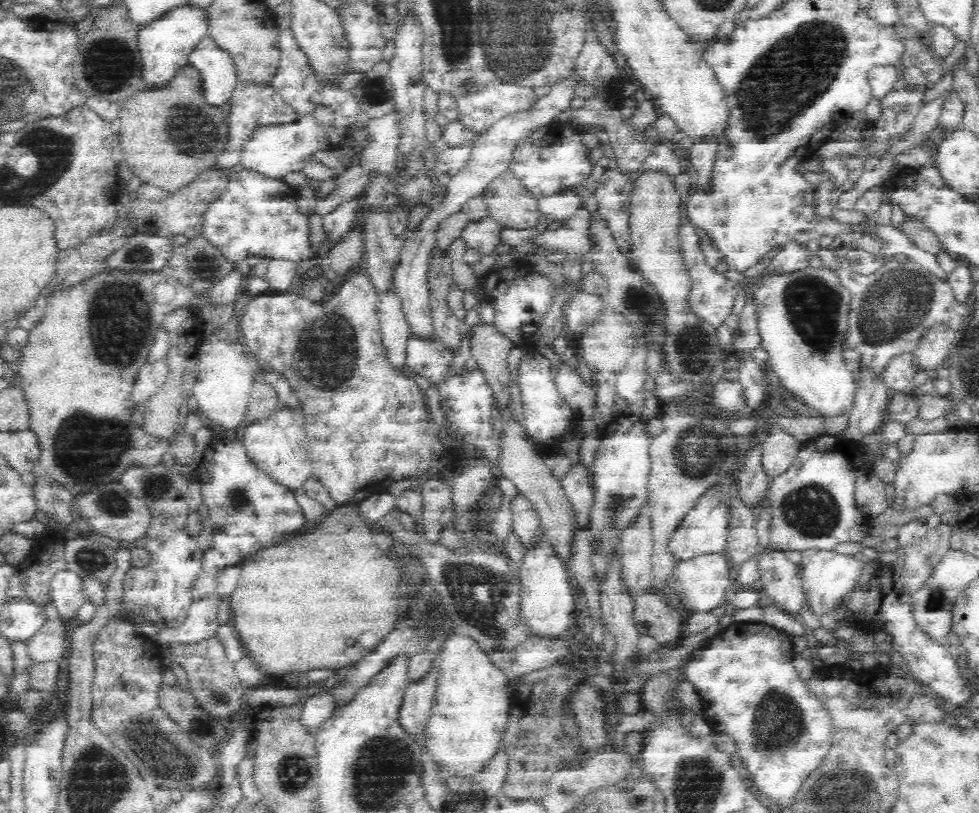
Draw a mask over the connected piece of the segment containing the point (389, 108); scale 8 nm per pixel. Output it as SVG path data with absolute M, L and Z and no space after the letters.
M379 62L350 90L358 99L362 114L370 119L379 119L395 110L389 68L390 63Z

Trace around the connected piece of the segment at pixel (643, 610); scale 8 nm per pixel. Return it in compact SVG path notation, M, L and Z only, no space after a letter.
M656 592L638 596L633 606L633 621L638 632L652 636L660 649L681 641L682 615L682 610L672 609L666 597Z

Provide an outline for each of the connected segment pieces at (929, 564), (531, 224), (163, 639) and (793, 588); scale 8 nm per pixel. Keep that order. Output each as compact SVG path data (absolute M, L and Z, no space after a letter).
M941 523L927 530L918 542L908 546L901 581L910 595L914 594L932 574L934 567L951 552L952 527Z
M509 168L494 178L482 196L488 215L503 228L520 232L537 228L541 217L539 200L526 191Z
M207 594L190 605L184 622L177 627L164 626L154 638L154 643L164 649L173 644L194 644L214 637L218 620L218 606L222 600L218 594Z
M768 550L758 561L759 591L764 600L800 619L805 590L796 565L782 551Z

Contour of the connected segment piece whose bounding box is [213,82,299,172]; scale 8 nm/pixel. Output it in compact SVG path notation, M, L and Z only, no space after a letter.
M239 82L230 97L226 107L228 138L224 146L224 150L218 154L214 169L220 169L225 172L239 164L242 150L244 150L245 142L248 142L254 128L256 126L268 126L268 124L288 124L299 120L297 111L293 109L282 98L282 95L274 90L271 84L261 84L254 82Z

